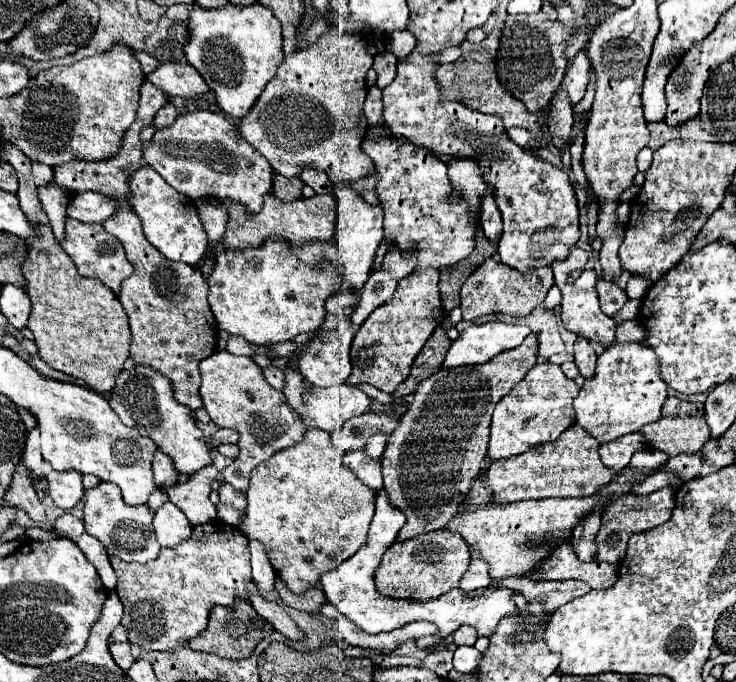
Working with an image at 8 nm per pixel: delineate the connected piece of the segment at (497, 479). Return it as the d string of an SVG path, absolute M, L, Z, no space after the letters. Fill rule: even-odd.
M572 424L554 442L540 444L518 456L492 460L484 470L482 484L492 488L492 504L508 504L530 498L538 500L550 496L590 496L590 492L596 492L602 484L606 484L606 480L614 478L614 474L606 472L606 466L600 462L598 448L598 440L594 440L582 426Z

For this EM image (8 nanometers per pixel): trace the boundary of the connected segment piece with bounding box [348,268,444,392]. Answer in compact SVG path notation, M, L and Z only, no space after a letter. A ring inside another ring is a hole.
M434 268L414 270L398 284L392 300L378 306L366 318L352 340L352 374L348 384L368 382L382 392L394 392L394 388L410 374L414 356L420 352L434 328L444 320L444 308L440 314L438 276L440 272Z

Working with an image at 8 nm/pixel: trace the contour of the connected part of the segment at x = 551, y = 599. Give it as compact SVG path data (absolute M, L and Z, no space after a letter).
M508 578L504 582L492 583L493 588L510 588L510 590L516 590L520 592L528 602L534 602L534 600L544 600L548 602L548 610L554 612L558 610L560 606L564 606L566 602L590 592L590 586L584 584L582 580L560 580L560 582L554 582L554 580L540 580L540 582L534 582L530 578Z

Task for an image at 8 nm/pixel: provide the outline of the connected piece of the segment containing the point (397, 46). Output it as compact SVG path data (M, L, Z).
M408 30L402 32L392 32L390 40L388 40L388 50L398 58L404 60L412 50L416 48L416 38L410 36Z

